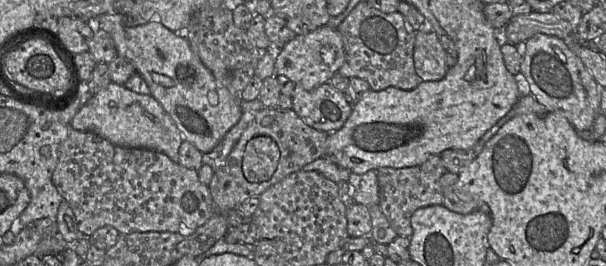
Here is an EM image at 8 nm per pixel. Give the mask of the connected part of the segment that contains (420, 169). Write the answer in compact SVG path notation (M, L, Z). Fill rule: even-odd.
M432 155L423 164L412 167L377 169L378 205L398 236L410 239L413 234L411 216L417 209L443 205L443 190L440 179L446 172L447 169L443 165L440 155Z

